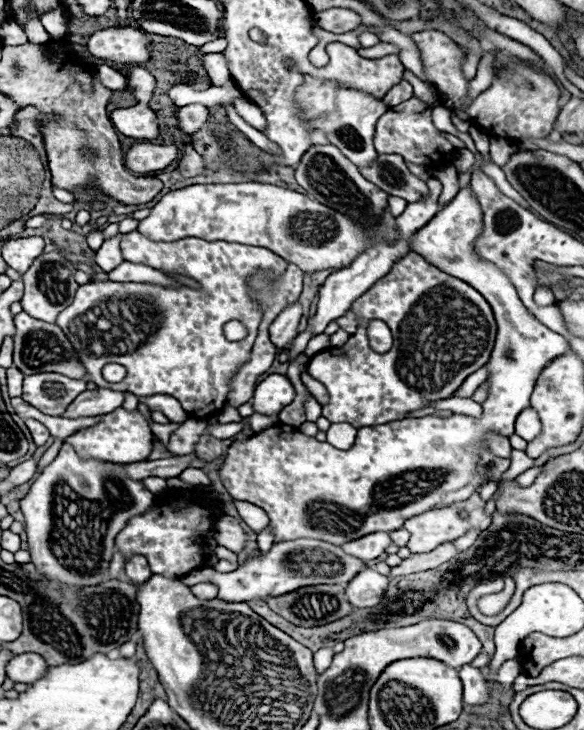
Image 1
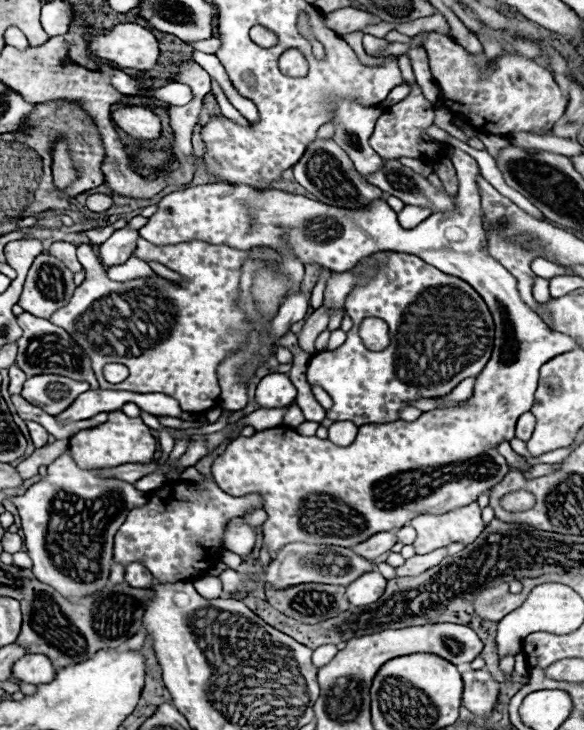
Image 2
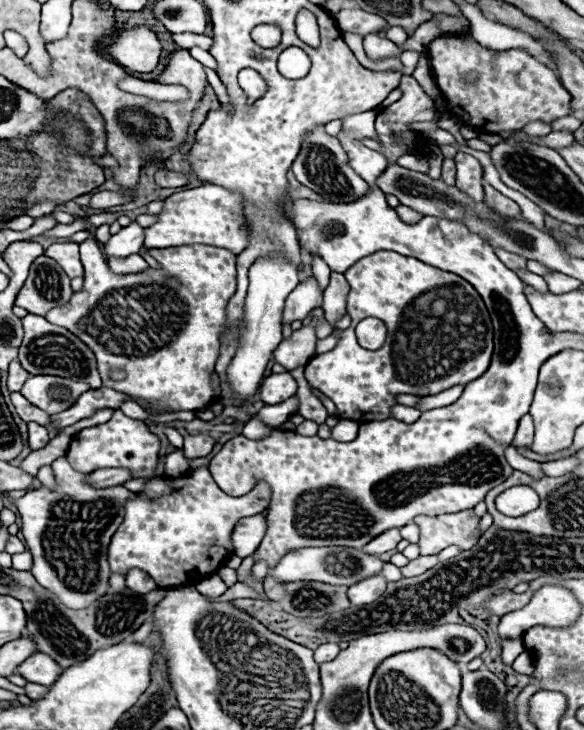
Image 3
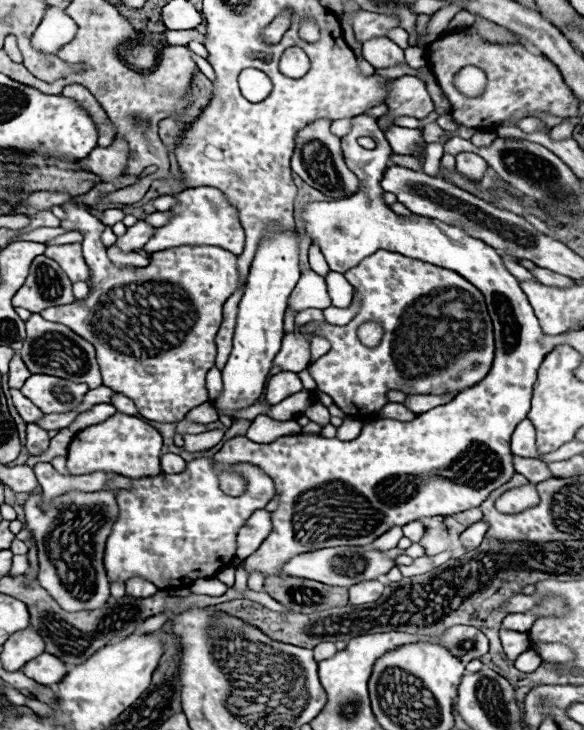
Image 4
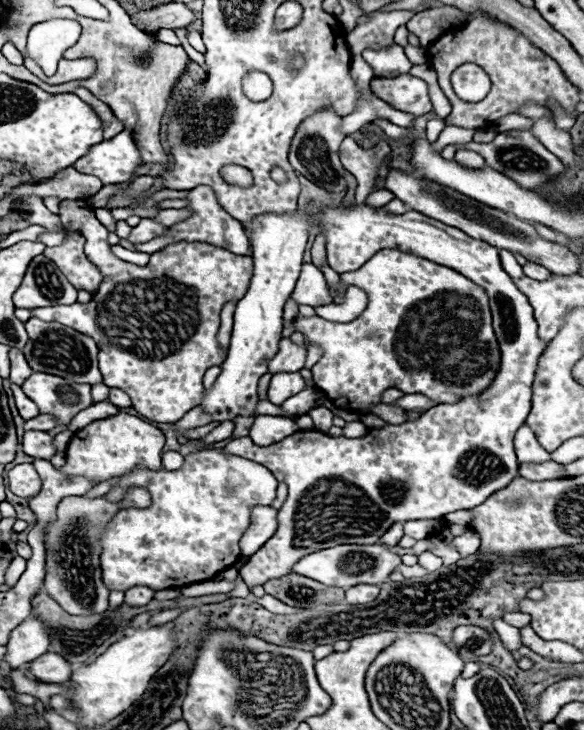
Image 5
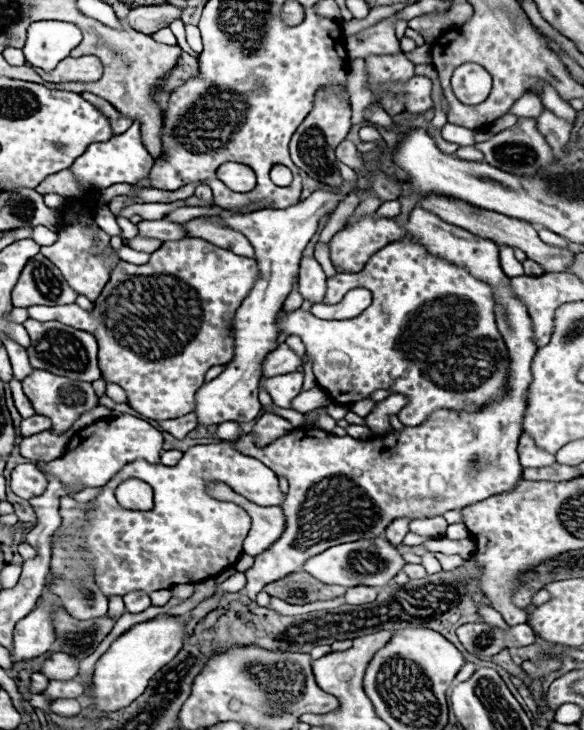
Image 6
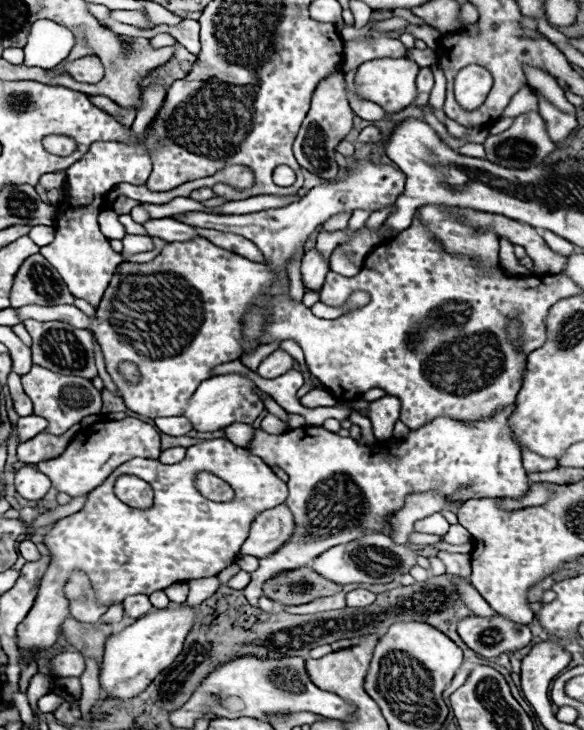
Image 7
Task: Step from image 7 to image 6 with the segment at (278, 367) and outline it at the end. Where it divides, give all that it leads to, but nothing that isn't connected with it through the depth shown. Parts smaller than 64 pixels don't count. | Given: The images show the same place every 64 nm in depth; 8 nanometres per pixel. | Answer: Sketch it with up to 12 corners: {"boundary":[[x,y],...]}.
{"boundary":[[282,342],[266,356],[264,376],[298,370],[302,358]]}

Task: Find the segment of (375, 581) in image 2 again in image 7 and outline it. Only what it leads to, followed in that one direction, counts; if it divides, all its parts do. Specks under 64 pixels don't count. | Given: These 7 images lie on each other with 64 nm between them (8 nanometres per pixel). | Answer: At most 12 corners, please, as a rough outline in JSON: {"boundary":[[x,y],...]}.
{"boundary":[[364,588],[346,594],[346,604],[352,608],[368,606],[376,594]]}

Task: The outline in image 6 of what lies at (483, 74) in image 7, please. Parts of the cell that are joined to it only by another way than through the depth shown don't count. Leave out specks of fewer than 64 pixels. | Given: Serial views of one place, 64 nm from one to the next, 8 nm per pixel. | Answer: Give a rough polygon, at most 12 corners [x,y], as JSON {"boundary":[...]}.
{"boundary":[[478,64],[452,74],[460,102],[480,104],[492,90],[492,76]]}

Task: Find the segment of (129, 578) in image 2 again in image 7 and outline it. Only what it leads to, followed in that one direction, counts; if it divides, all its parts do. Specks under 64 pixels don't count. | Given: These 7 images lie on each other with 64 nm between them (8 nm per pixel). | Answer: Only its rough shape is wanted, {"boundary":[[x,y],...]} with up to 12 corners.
{"boundary":[[144,594],[124,598],[124,610],[130,618],[140,618],[152,610]]}

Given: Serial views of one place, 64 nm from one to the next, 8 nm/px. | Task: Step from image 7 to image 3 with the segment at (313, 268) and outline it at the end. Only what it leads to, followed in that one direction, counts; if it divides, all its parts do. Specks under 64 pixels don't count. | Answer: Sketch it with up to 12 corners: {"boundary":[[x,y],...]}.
{"boundary":[[314,278],[286,298],[282,324],[304,320],[322,306]]}

